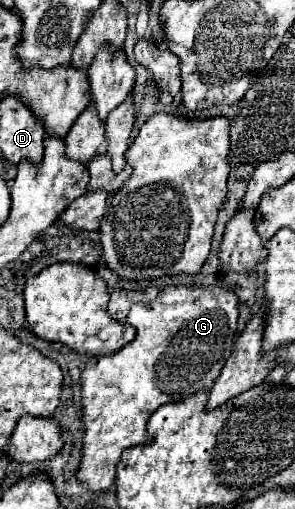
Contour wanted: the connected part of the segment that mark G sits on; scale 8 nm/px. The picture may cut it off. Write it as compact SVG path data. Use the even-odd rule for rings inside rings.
M169 285L151 303L133 305L125 321L137 329L133 343L125 345L117 353L91 357L81 373L81 395L83 395L83 423L87 427L83 435L83 461L77 477L89 489L105 491L115 481L115 469L121 453L127 447L135 447L149 441L147 421L149 415L165 403L181 401L199 389L209 389L219 377L227 357L233 349L237 331L239 299L231 289L221 287L189 287Z

